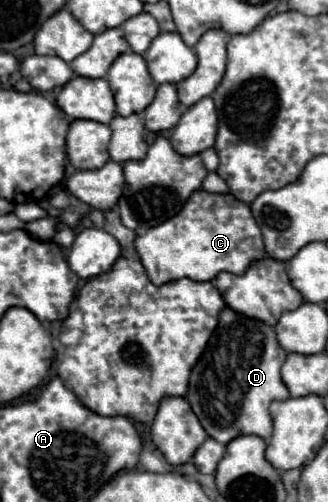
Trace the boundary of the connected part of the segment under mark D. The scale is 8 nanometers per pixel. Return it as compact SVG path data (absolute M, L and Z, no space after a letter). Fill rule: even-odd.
M229 307L221 311L217 329L191 371L189 393L185 397L209 437L219 443L229 443L239 435L271 437L273 425L269 405L275 399L285 401L289 397L279 373L285 357L287 353L277 345L275 329L271 325L241 315Z

